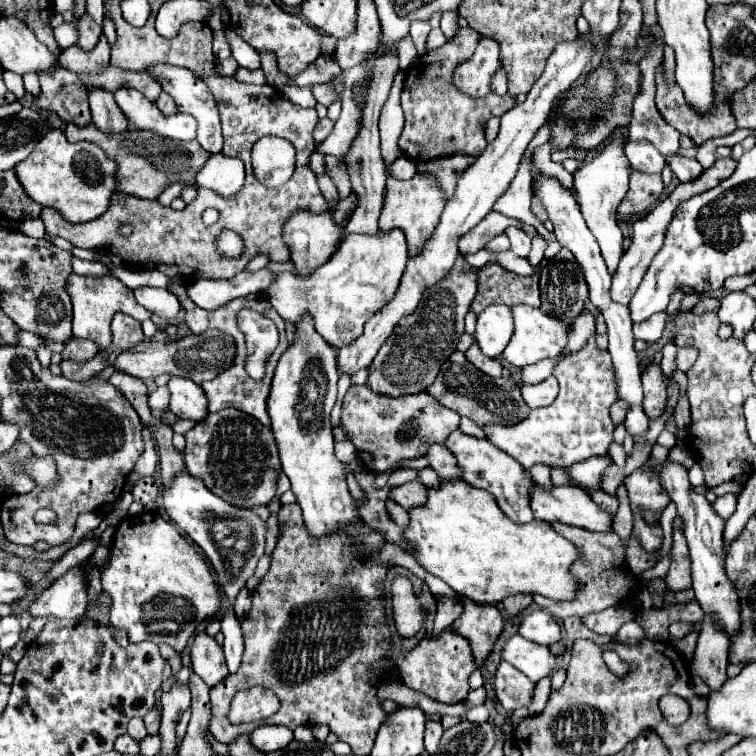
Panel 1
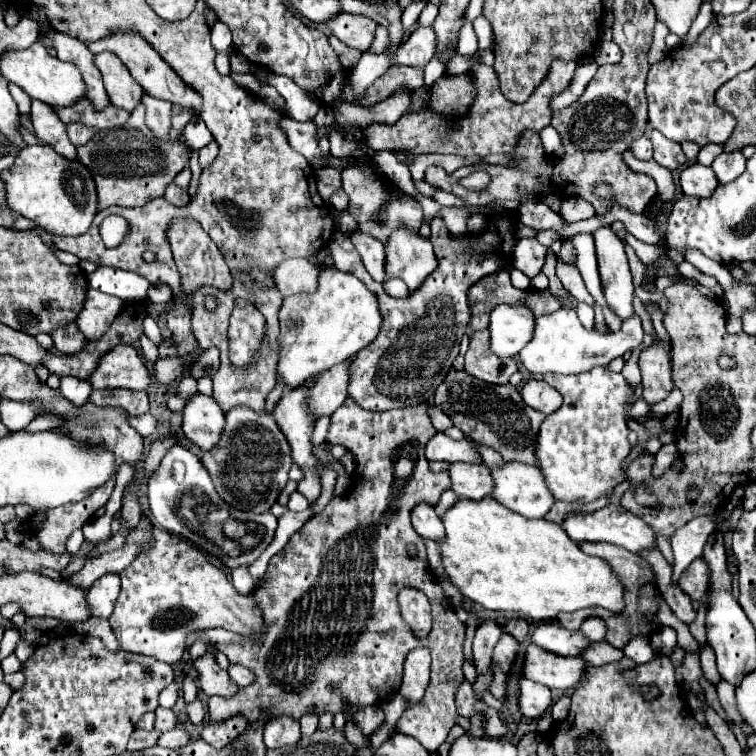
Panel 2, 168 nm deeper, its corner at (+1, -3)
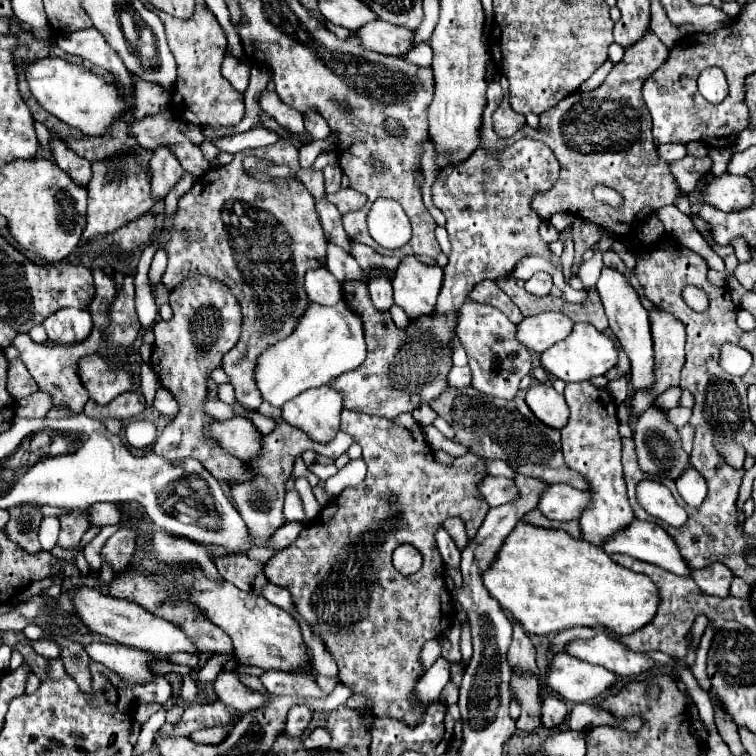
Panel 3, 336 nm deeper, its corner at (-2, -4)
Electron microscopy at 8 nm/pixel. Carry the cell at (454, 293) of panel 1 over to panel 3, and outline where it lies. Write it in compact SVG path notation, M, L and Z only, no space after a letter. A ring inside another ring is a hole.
M520 139L496 157L476 149L466 161L448 165L436 175L432 199L446 215L452 251L432 315L412 319L406 329L400 329L392 321L390 311L378 311L374 307L364 281L342 283L344 301L354 307L354 311L360 311L364 319L368 343L366 361L332 381L332 387L344 393L346 409L394 419L400 413L418 409L422 403L430 403L448 387L458 313L474 285L484 279L508 277L518 261L528 255L542 255L562 271L560 257L552 255L548 245L540 239L538 227L542 219L530 207L532 195L550 189L558 179L558 169L558 161L548 145L534 139Z

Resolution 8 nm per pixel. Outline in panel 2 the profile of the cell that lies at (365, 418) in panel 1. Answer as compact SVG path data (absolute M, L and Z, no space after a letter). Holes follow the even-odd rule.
M347 398L341 408L333 412L325 442L341 444L351 454L355 454L355 458L359 458L359 466L355 466L353 476L353 490L347 492L343 498L333 498L319 514L315 514L299 532L289 538L279 554L269 560L269 568L257 590L257 604L263 610L265 634L261 634L259 638L247 638L223 628L199 632L207 636L207 644L223 652L231 664L247 666L257 676L255 684L241 688L229 700L223 700L221 696L209 698L211 722L223 722L233 714L245 714L247 720L253 722L257 716L261 716L261 708L269 710L269 718L285 714L297 720L311 708L315 708L319 714L323 714L325 710L337 714L341 710L347 718L345 734L349 742L359 748L365 744L365 738L361 730L349 720L349 712L343 706L343 700L349 700L355 706L381 704L389 694L399 692L405 656L413 648L425 646L431 650L433 656L430 681L423 700L413 710L407 710L401 716L399 726L405 734L417 738L429 752L435 752L445 742L457 718L455 692L463 682L461 664L465 626L459 624L455 614L443 614L447 606L447 596L441 584L429 584L425 542L411 526L411 510L413 506L417 506L417 502L429 502L431 506L437 506L439 496L451 488L451 478L447 472L433 474L429 470L425 458L425 426L431 426L431 418L427 416L427 404L417 404L393 412L367 412L351 398ZM401 458L413 460L413 474L405 480L395 474L395 464ZM407 544L417 544L419 558L407 558ZM405 586L421 590L431 602L433 628L423 640L419 640L409 624L401 618L397 594Z

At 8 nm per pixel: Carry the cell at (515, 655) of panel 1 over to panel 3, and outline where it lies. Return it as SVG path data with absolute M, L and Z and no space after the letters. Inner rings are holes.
M554 653L546 673L546 685L572 703L584 703L604 693L616 675L600 665L574 659L566 653Z

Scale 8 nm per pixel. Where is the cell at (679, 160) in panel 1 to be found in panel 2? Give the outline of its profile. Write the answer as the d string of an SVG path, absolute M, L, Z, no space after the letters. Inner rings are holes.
M693 164L693 166L687 166L681 170L679 184L687 196L707 198L709 194L713 194L713 190L717 188L719 182L717 182L717 176L713 174L711 168L701 166L701 164Z

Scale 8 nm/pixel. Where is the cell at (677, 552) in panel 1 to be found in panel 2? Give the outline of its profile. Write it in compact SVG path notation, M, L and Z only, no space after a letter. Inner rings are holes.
M703 558L691 562L691 566L679 576L681 590L691 600L701 600L709 590L709 566L705 566Z

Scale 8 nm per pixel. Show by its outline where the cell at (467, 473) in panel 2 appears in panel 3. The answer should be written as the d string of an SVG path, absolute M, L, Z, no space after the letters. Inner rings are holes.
M484 475L484 479L478 483L478 491L482 493L490 507L504 505L512 501L512 497L516 497L516 487L512 487L512 479L506 477Z

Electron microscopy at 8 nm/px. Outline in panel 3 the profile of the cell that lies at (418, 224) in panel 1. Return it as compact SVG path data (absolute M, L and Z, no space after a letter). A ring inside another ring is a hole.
M416 255L400 259L392 277L394 303L400 305L410 319L430 315L440 291L442 267L422 263Z

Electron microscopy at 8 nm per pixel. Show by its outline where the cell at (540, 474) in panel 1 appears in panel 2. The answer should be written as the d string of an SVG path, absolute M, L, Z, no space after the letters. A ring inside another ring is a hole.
M495 498L485 500L459 500L453 508L447 510L443 518L447 538L439 542L443 554L443 566L449 574L451 584L475 604L487 610L511 612L529 624L553 622L559 614L569 614L589 606L601 606L619 614L625 608L623 586L613 568L595 556L589 556L579 550L579 544L573 542L565 530L547 520L527 520L521 514L501 506Z

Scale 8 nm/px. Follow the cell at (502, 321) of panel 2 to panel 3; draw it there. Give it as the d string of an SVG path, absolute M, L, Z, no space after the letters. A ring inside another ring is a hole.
M540 313L524 317L516 325L516 341L528 351L540 353L558 343L572 329L572 321L562 313Z

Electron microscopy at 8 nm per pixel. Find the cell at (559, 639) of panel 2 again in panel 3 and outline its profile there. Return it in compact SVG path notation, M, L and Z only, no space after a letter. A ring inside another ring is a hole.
M596 633L592 639L576 639L570 641L564 651L576 659L602 665L612 673L632 677L642 671L652 669L654 661L648 659L644 653L634 653L628 647L624 647L618 639L608 637L606 633Z

